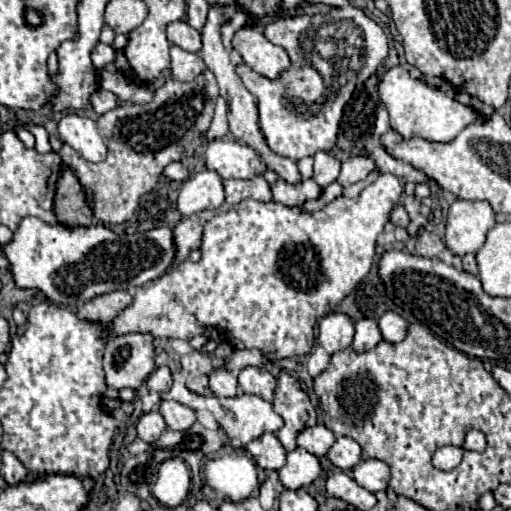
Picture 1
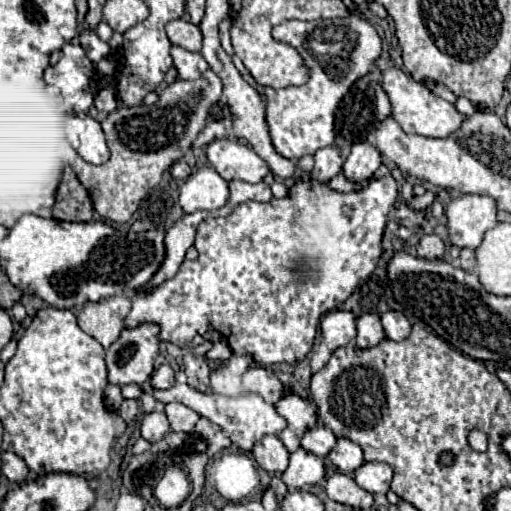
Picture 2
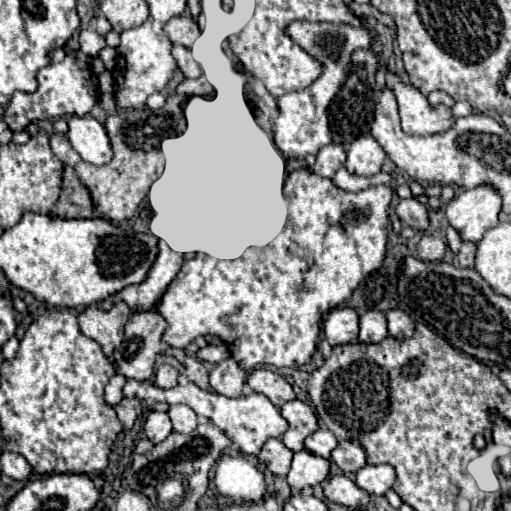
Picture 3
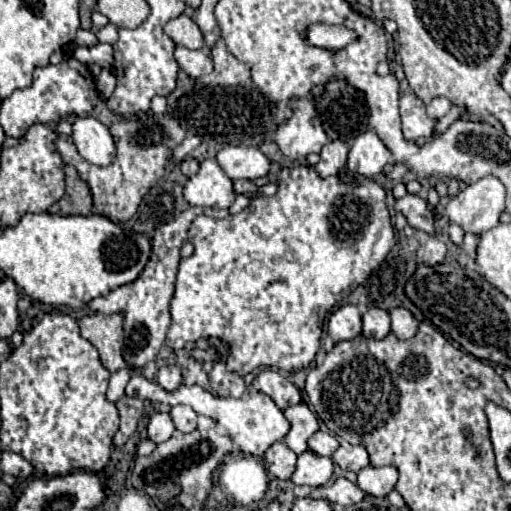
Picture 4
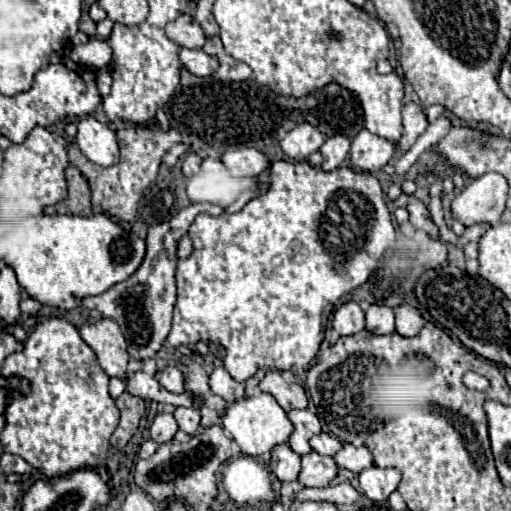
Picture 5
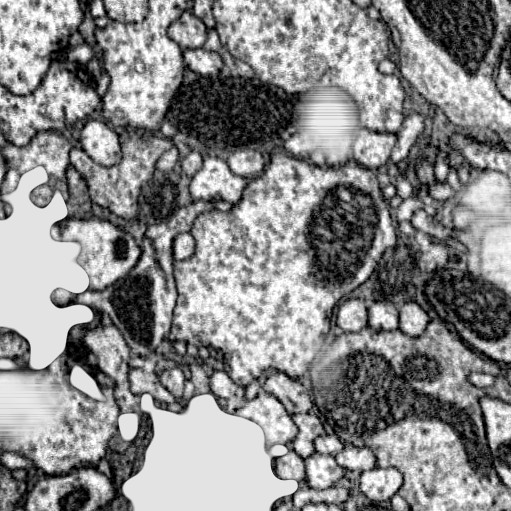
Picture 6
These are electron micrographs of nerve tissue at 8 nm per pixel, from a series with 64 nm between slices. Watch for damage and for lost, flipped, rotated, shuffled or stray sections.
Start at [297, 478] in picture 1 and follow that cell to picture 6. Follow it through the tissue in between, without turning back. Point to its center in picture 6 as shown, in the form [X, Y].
[322, 472]

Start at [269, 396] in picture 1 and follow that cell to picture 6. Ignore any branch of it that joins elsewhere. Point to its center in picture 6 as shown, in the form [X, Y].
[292, 393]

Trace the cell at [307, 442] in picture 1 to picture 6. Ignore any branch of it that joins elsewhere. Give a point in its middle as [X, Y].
[326, 445]

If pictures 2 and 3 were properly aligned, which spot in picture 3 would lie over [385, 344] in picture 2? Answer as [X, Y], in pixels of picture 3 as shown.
[385, 344]

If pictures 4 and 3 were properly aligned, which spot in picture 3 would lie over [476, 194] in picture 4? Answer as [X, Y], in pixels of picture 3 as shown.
[476, 194]

